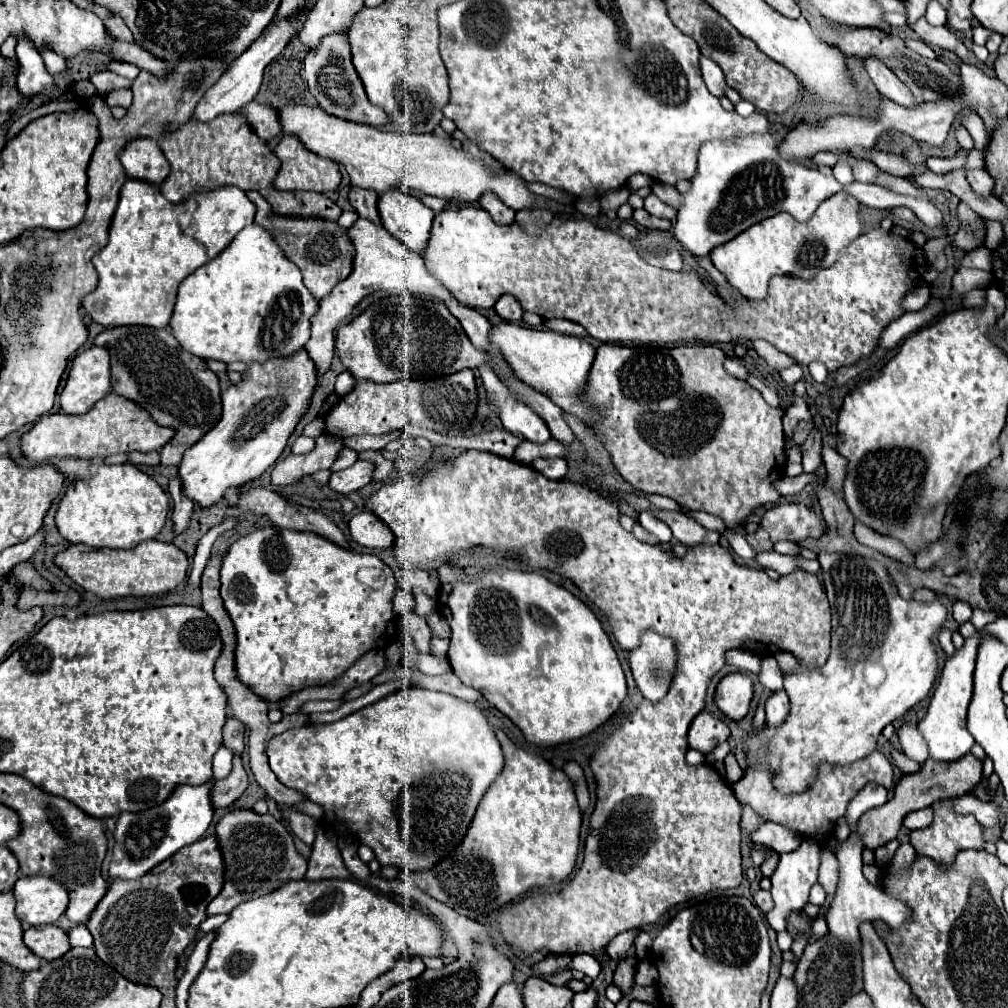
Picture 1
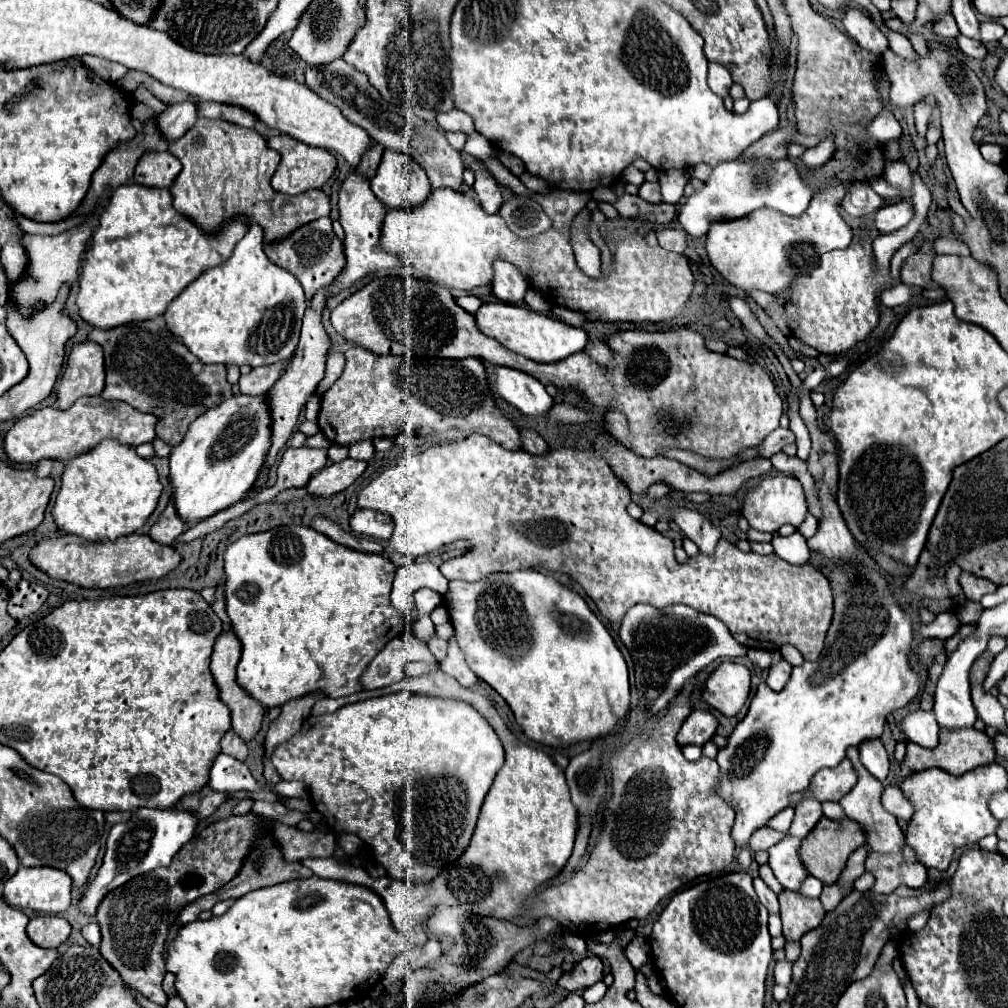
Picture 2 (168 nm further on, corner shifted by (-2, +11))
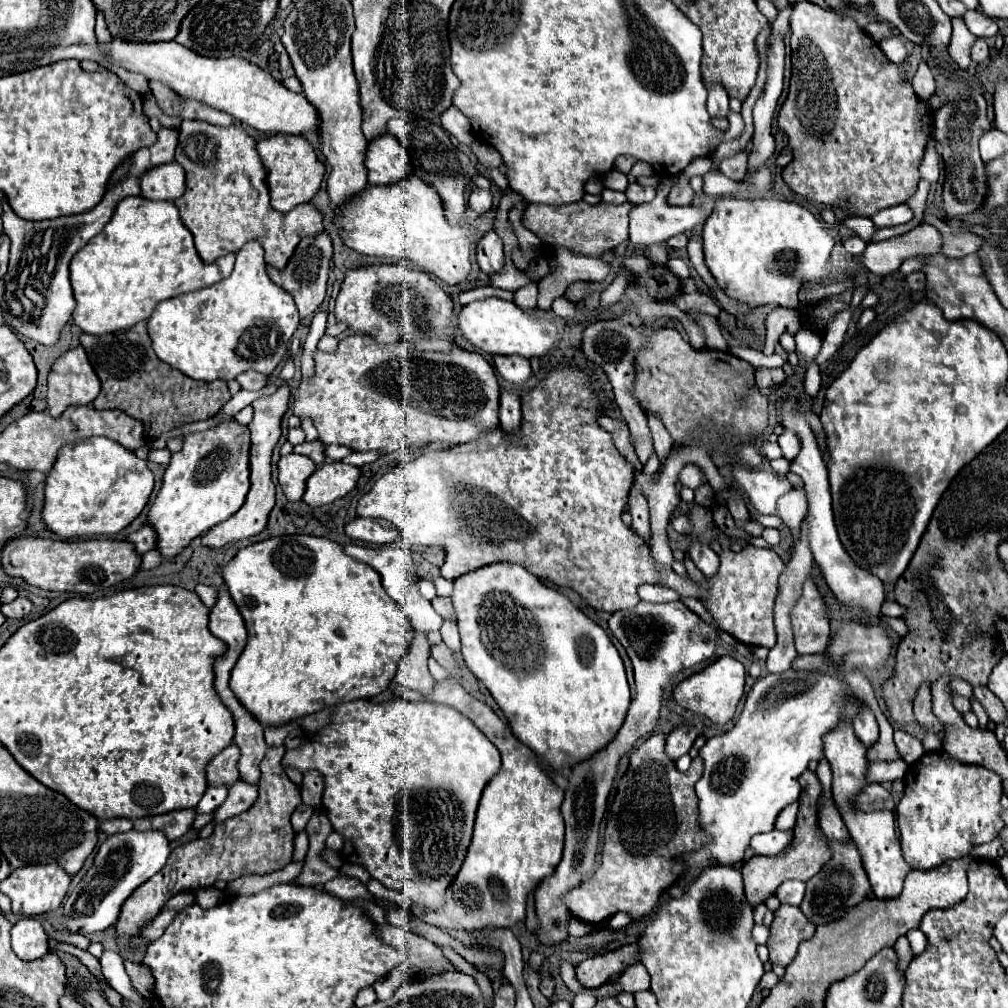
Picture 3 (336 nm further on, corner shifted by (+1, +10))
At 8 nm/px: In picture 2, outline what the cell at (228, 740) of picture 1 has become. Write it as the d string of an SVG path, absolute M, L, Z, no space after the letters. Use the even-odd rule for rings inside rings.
M233 728L225 732L225 736L223 736L223 740L221 740L221 750L223 750L225 754L237 758L237 760L245 760L245 758L247 758L247 744L245 744L245 740L241 740L241 738L233 732Z

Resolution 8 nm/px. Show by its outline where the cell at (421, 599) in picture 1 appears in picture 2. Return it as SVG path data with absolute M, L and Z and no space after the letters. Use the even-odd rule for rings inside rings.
M429 614L421 616L421 618L417 620L417 624L415 624L415 636L417 636L417 638L421 638L423 642L427 642L429 634L433 634L433 632L435 632L435 628L433 628L433 622L431 622Z

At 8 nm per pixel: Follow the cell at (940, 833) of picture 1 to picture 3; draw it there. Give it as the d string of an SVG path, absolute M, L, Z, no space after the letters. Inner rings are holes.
M928 751L916 763L912 763L904 775L906 791L898 803L898 829L900 843L906 861L914 863L916 869L932 869L942 865L948 859L964 857L972 851L972 847L992 841L1002 829L1002 781L996 773L980 765L960 763L950 757L946 751Z

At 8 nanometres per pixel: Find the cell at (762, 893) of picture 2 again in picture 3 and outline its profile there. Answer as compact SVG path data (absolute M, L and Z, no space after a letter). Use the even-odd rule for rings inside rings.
M764 903L754 909L754 923L758 923L758 925L770 925L772 919L774 919L774 913Z

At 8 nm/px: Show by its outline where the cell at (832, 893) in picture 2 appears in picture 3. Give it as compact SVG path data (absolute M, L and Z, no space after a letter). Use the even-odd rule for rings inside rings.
M852 839L844 841L844 843L842 841L830 841L828 847L832 851L832 857L830 857L828 863L824 863L822 871L818 875L814 875L814 879L810 879L806 883L806 895L804 895L804 901L800 905L802 913L814 925L830 923L834 919L844 917L844 913L850 907L856 907L858 903L862 903L870 893L870 883L868 883L868 877L866 877L858 847L852 843Z

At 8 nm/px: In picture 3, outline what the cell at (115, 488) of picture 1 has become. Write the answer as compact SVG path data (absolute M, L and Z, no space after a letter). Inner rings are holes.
M106 437L64 445L44 481L42 521L64 539L114 535L126 529L146 507L154 489L148 463Z

